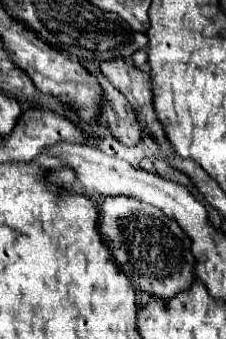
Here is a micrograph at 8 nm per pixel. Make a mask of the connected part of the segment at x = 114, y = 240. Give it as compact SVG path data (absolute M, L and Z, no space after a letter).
M126 195L106 197L96 203L102 209L100 231L110 245L112 257L124 267L124 273L140 291L170 299L190 287L190 283L194 281L194 257L190 251L192 243L176 221L168 219L158 207L140 203L138 199Z

